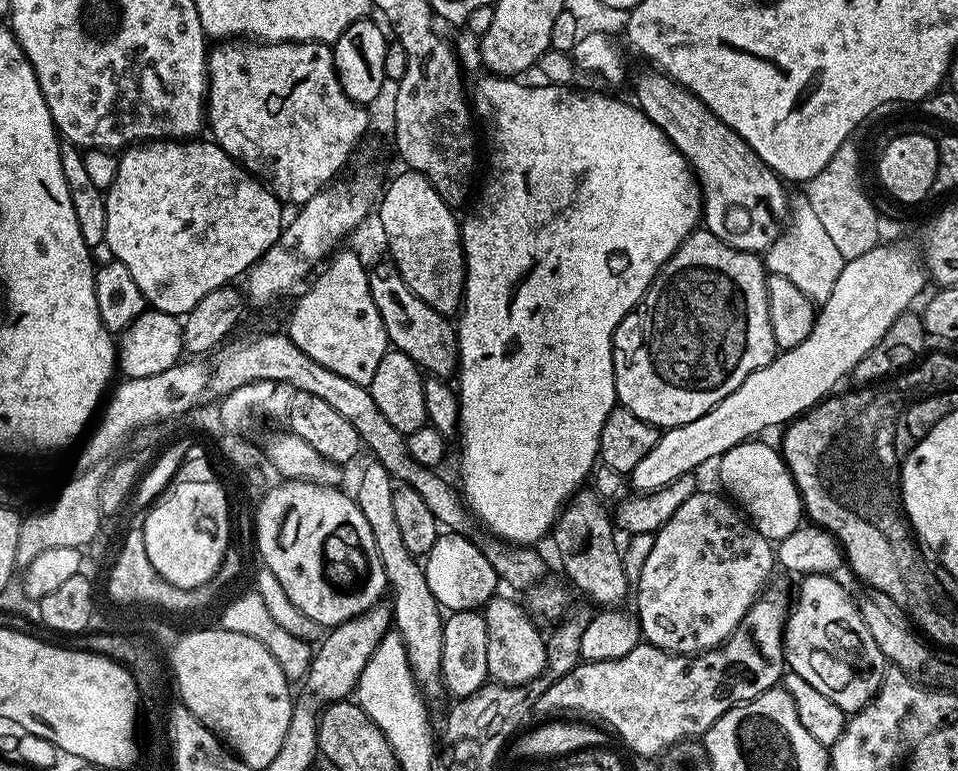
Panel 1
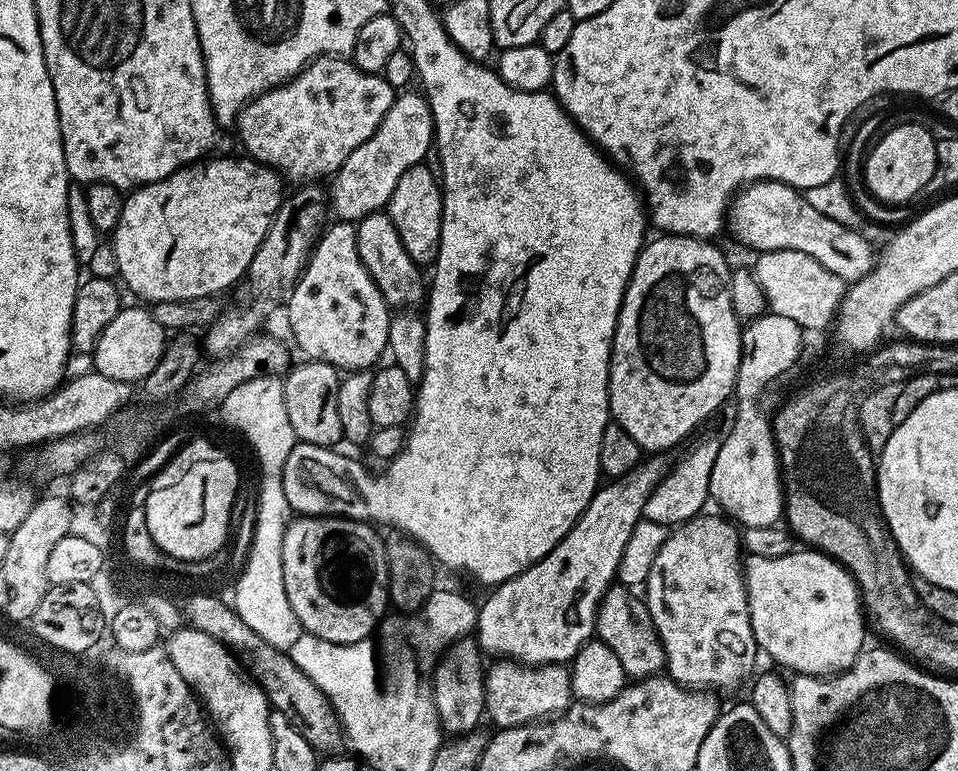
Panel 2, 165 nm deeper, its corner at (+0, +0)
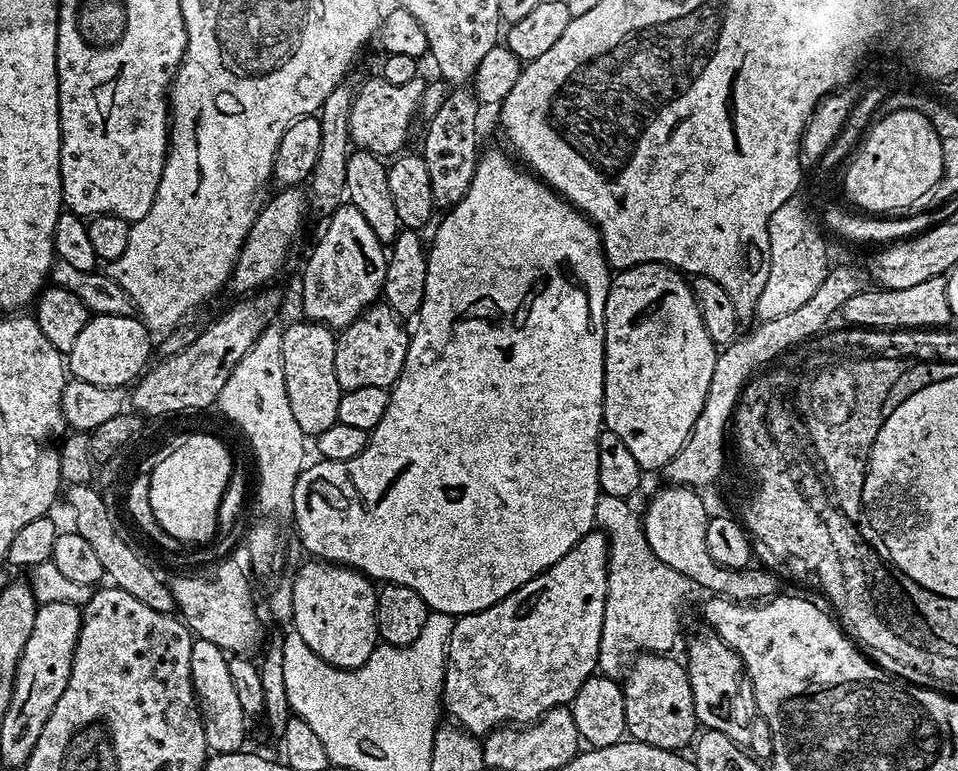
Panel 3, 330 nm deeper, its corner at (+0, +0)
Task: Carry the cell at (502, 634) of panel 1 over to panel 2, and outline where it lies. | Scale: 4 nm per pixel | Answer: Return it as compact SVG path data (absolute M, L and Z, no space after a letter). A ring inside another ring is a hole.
M507 658L493 664L484 673L484 710L497 729L555 718L573 703L572 674L563 664L525 666Z

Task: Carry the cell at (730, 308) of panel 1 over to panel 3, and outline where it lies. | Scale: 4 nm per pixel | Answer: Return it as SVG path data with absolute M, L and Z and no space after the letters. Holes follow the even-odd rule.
M635 264L632 268L621 268L611 277L606 294L606 310L604 311L604 422L607 431L618 434L622 442L634 454L641 470L656 468L662 470L682 450L682 446L692 433L694 422L698 422L698 414L702 414L702 406L706 402L706 390L710 390L710 378L714 378L714 366L718 355L718 344L710 338L706 330L706 322L702 322L700 307L696 296L692 293L692 285L685 273L670 267L669 264Z

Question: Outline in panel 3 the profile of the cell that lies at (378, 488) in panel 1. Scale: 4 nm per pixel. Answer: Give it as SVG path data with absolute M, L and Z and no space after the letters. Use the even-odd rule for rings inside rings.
M377 302L368 305L364 313L350 326L339 329L334 350L334 374L338 374L338 386L349 392L361 386L382 386L391 389L402 374L406 362L406 350L410 339L405 321L390 305Z

